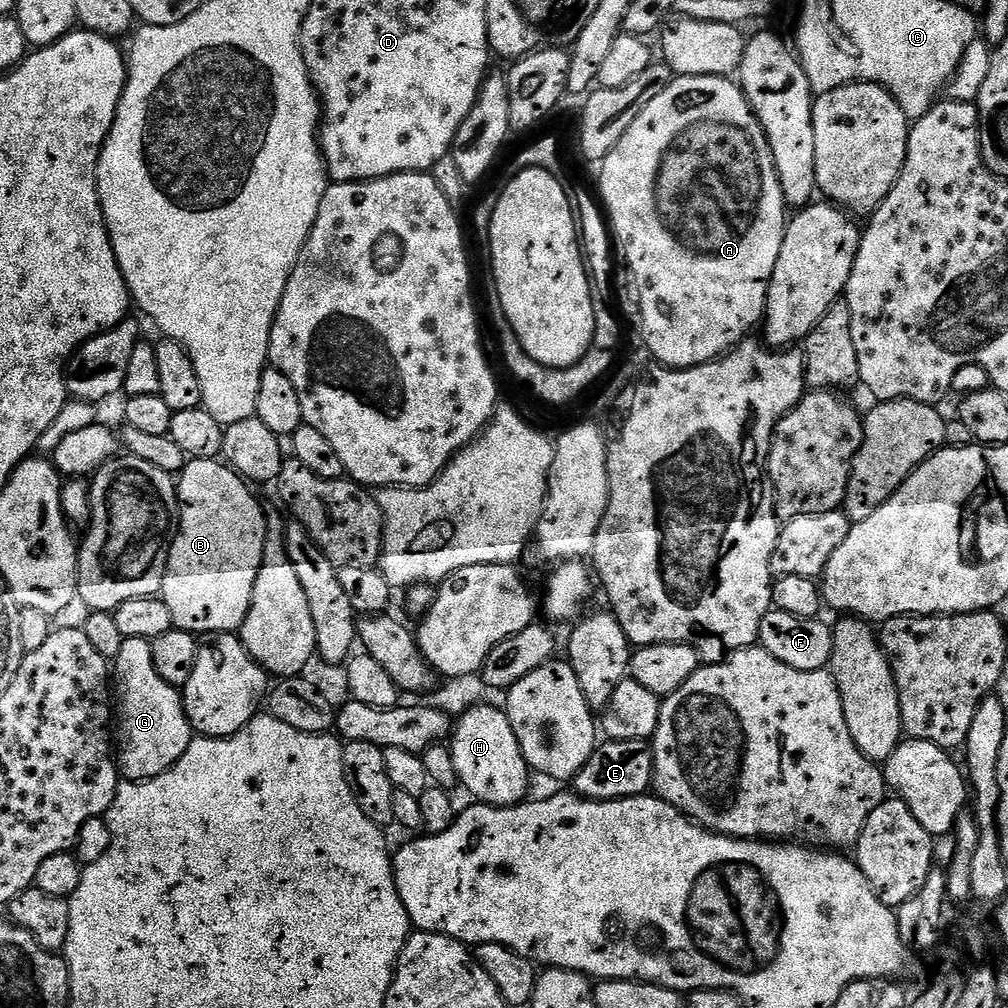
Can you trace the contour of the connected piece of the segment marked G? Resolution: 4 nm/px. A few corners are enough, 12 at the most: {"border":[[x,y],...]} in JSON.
{"border":[[151,643],[114,662],[114,755],[128,782],[176,765],[193,739]]}

